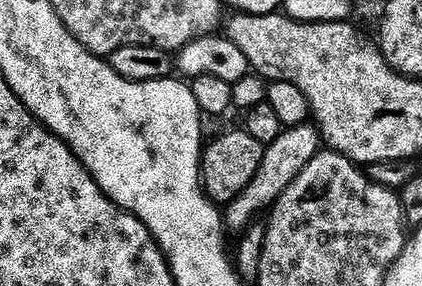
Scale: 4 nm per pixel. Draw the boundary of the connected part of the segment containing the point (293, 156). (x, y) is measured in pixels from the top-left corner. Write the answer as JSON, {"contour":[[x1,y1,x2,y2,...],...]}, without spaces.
{"contour":[[311,123,300,126,292,126,283,129,281,136,273,141,272,145,265,147,261,168,254,176,252,182,235,197,233,201,227,203,224,210,224,222,231,229,245,229,253,221,260,210,273,207,286,188,292,184,296,178,307,167,307,164,315,158,321,151,322,137,319,129]]}

